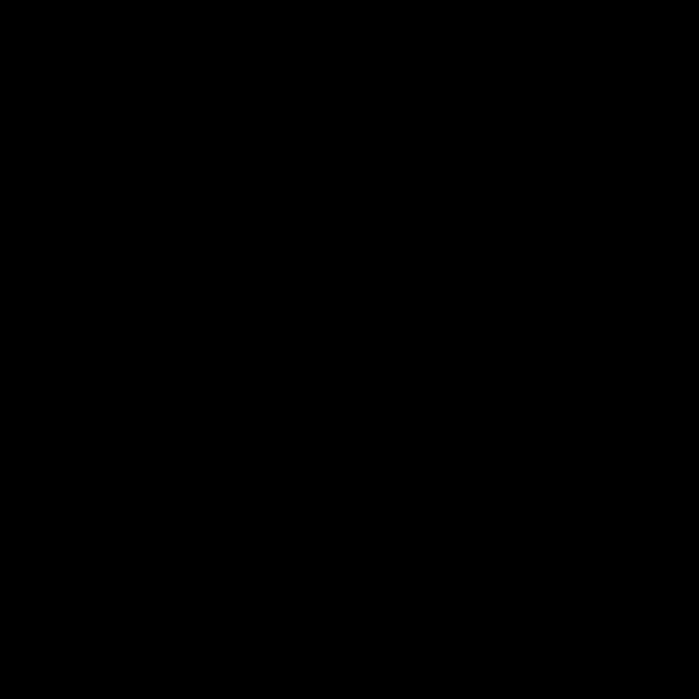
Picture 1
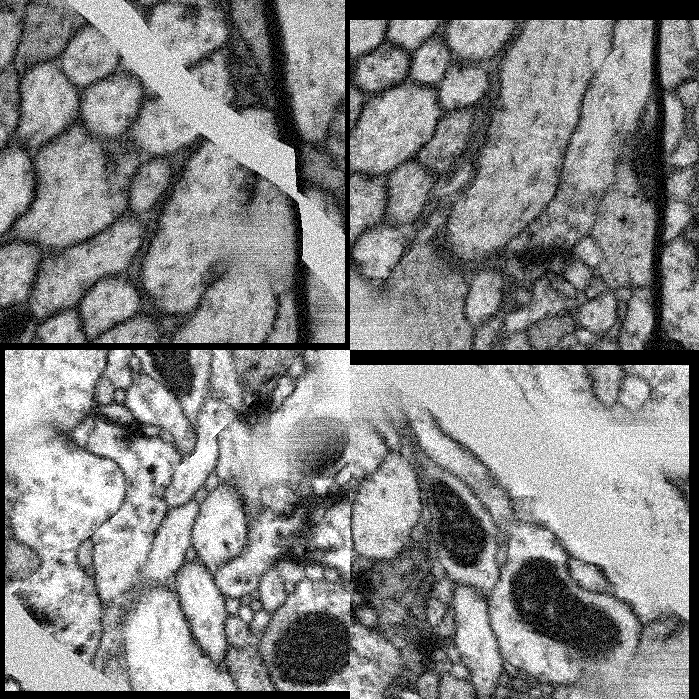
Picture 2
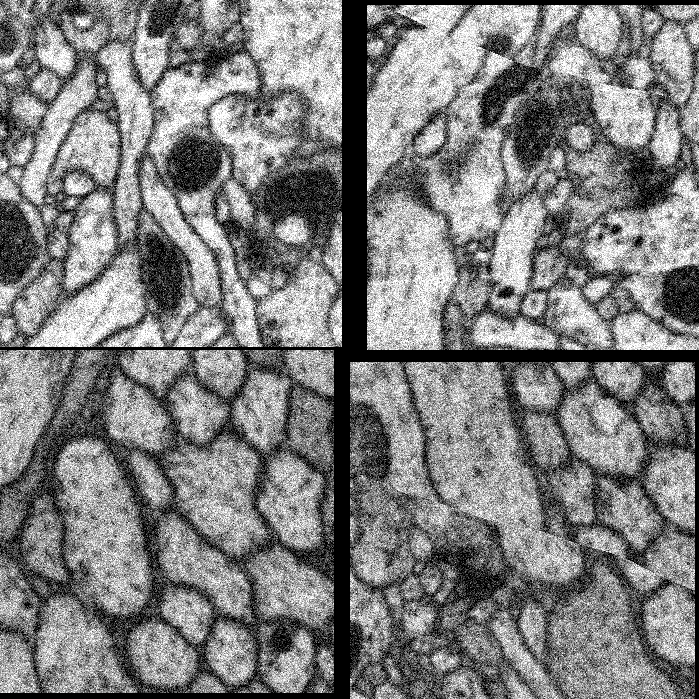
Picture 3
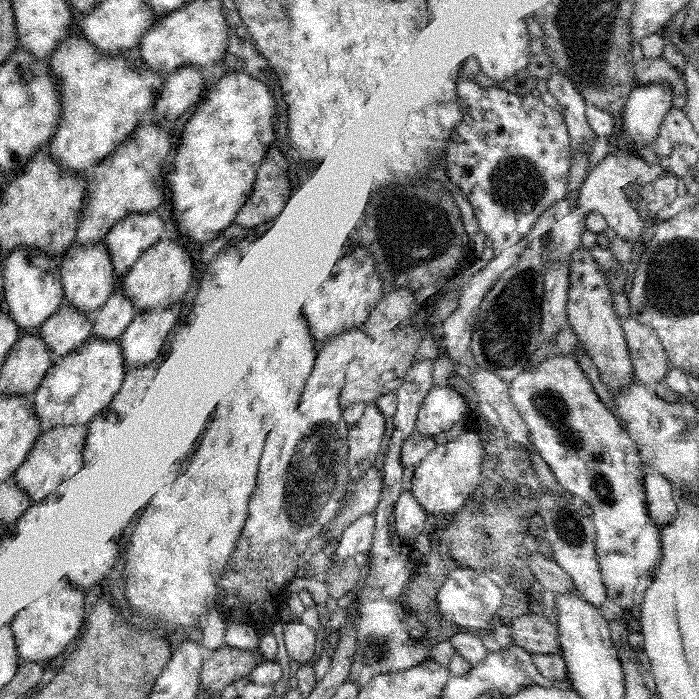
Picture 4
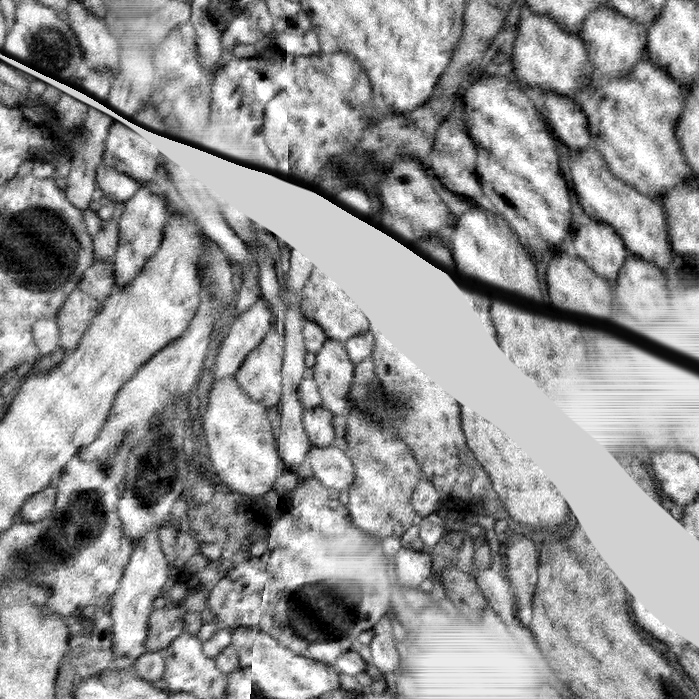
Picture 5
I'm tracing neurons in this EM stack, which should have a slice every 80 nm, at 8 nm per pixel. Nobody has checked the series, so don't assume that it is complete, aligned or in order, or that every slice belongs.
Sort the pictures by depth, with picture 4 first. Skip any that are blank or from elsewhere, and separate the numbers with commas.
4, 3, 5, 2

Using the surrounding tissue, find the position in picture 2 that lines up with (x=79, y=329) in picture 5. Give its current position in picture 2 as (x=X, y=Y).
(x=600, y=391)

